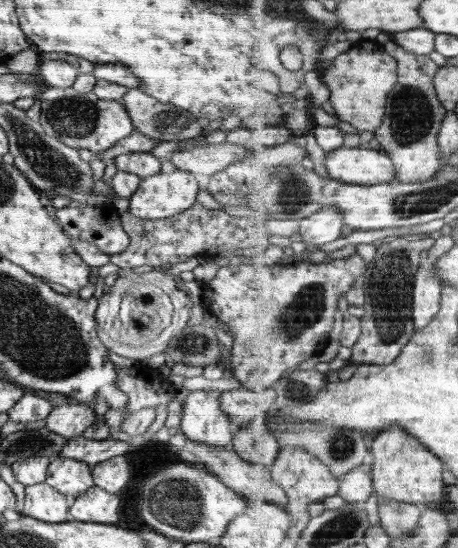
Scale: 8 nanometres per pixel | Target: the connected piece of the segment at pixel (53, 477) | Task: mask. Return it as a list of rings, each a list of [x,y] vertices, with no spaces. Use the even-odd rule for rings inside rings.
[[[55,455],[49,463],[45,482],[73,500],[94,487],[91,468],[86,462]]]

